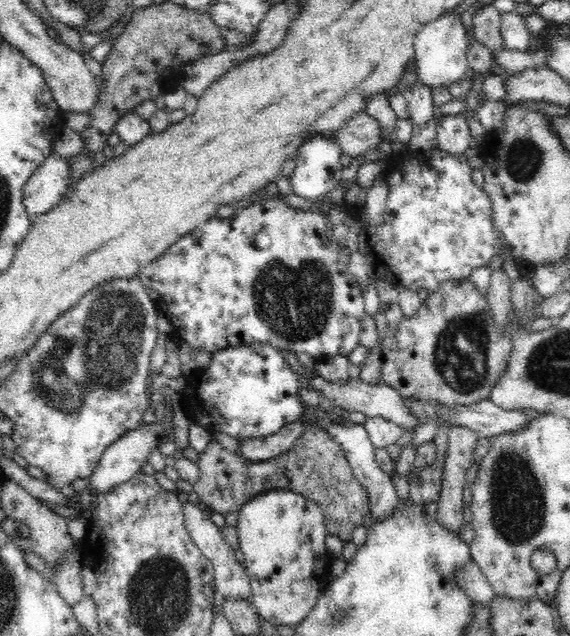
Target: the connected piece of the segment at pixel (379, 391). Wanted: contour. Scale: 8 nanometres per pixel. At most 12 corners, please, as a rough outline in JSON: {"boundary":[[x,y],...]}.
{"boundary":[[317,368],[303,387],[366,418],[382,417],[403,432],[421,424],[399,392],[359,379],[331,383]]}

